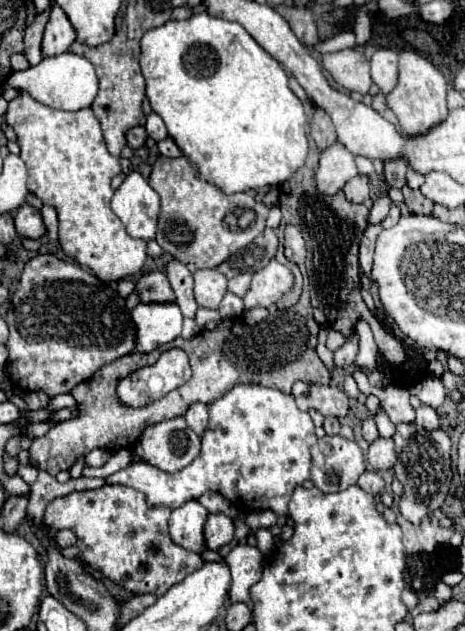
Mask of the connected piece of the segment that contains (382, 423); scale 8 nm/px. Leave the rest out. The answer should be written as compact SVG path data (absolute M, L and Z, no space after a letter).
M379 410L377 412L377 416L375 416L375 422L377 422L377 428L379 428L379 434L383 436L383 438L391 438L393 434L395 434L395 424L387 418L387 414L383 412L383 410Z

